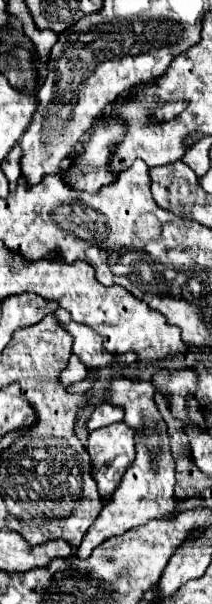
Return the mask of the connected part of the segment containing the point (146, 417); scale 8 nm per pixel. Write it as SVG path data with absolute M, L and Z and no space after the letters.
M117 367L115 377L111 379L111 387L105 393L103 401L115 407L121 407L125 411L125 423L135 429L135 451L137 457L133 465L125 471L121 485L113 493L113 499L105 503L103 511L95 519L95 523L89 527L89 531L83 537L83 543L77 549L77 555L81 559L89 557L91 551L103 543L105 539L113 535L121 535L125 529L131 529L133 525L143 525L149 519L167 519L175 515L175 501L173 501L173 485L175 485L175 461L169 451L169 437L165 421L161 419L153 395L155 389L147 381L133 381L125 377L127 369Z

